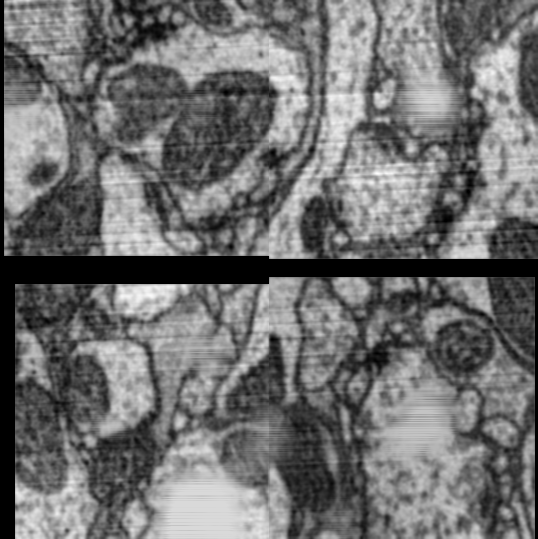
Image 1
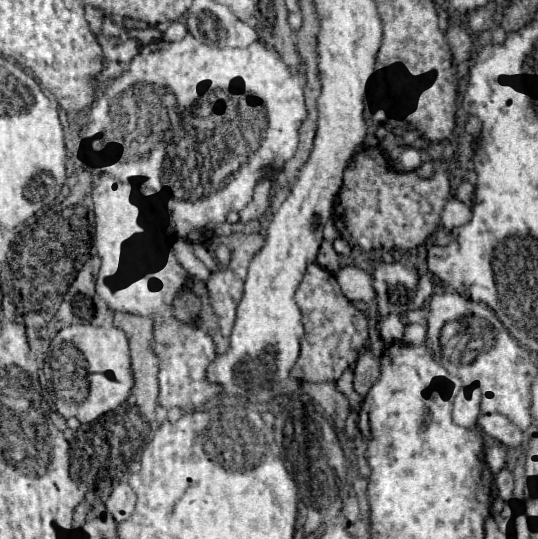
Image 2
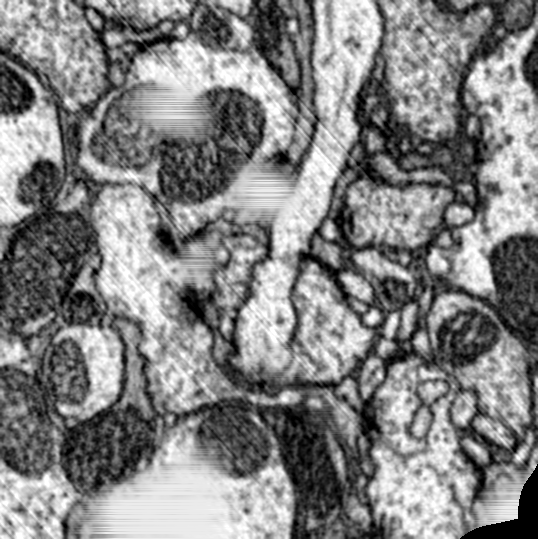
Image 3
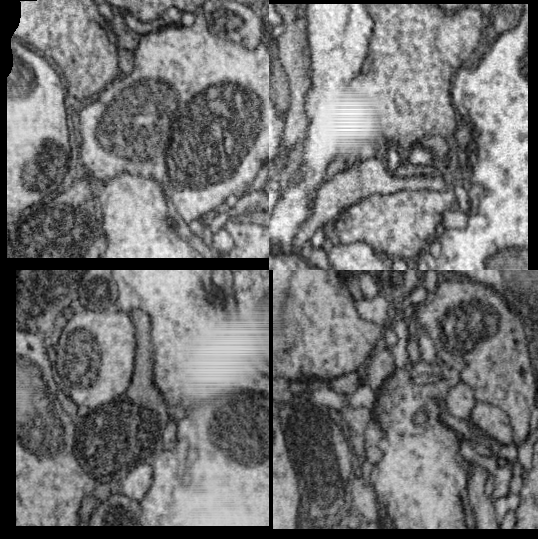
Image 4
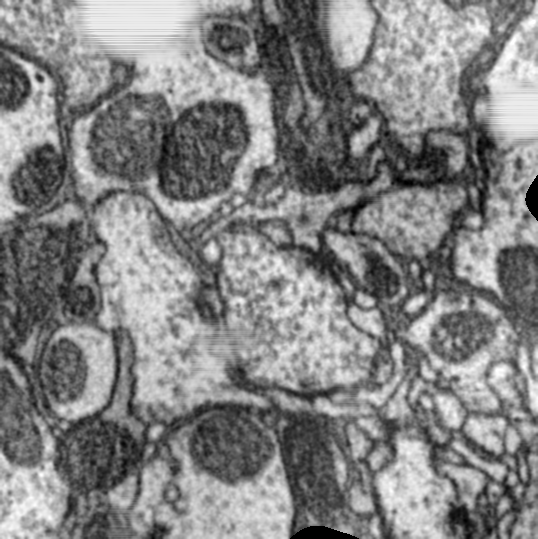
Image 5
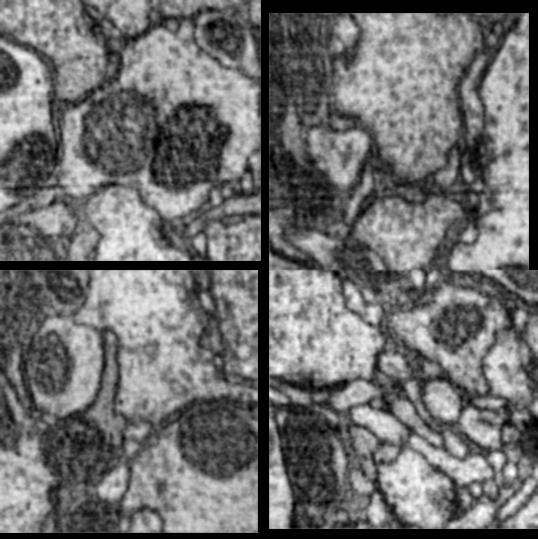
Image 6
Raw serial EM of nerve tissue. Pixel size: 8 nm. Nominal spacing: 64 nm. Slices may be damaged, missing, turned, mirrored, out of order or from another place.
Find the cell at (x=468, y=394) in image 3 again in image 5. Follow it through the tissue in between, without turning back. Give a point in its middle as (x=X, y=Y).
(x=453, y=412)

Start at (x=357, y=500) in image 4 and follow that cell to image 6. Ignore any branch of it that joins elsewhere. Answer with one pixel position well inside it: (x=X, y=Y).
(x=361, y=488)

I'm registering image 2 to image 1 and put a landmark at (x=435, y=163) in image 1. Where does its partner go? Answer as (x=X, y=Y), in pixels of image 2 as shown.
(x=435, y=174)

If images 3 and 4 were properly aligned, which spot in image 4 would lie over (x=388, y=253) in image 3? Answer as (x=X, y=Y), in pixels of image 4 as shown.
(x=378, y=256)

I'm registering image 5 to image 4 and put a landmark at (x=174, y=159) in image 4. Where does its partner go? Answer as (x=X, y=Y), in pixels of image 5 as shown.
(x=168, y=171)

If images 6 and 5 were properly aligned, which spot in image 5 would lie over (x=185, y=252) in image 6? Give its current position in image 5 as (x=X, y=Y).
(x=193, y=261)

